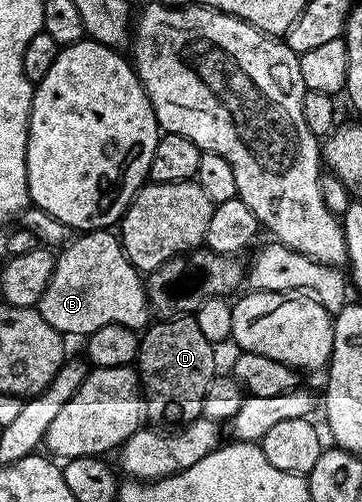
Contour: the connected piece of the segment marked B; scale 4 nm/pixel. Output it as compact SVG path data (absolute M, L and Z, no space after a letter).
M108 229L85 232L73 238L55 258L53 275L42 294L38 315L59 334L88 337L108 324L118 323L135 331L149 324L149 303L141 272L123 253L119 236L112 234Z

